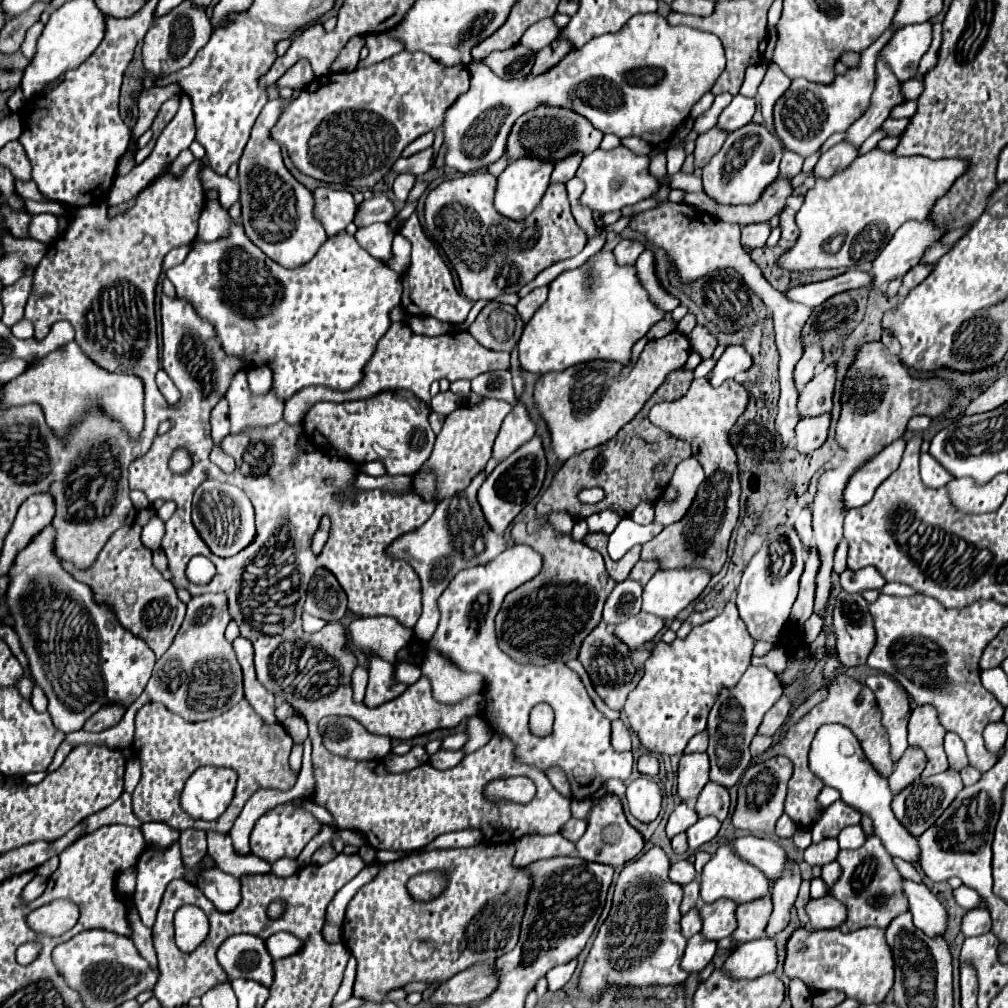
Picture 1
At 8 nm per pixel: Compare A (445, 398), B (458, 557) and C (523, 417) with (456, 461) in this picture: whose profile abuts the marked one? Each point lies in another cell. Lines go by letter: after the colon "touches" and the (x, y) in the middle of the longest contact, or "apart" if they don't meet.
A: touches (453, 410)
B: touches (460, 491)
C: touches (499, 430)

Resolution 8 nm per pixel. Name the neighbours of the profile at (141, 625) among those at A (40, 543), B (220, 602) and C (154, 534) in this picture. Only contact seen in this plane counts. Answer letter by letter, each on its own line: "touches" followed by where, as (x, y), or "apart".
A: touches (110, 608)
B: touches (176, 633)
C: touches (143, 543)

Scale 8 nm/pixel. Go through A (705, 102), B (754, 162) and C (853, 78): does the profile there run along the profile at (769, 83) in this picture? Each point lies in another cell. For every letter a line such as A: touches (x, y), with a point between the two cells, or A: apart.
A: apart
B: touches (767, 129)
C: touches (775, 104)

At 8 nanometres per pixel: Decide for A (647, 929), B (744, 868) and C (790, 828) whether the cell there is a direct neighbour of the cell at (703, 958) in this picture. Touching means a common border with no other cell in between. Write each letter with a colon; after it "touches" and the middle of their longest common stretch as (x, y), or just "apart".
A: touches (682, 957)
B: apart
C: apart

